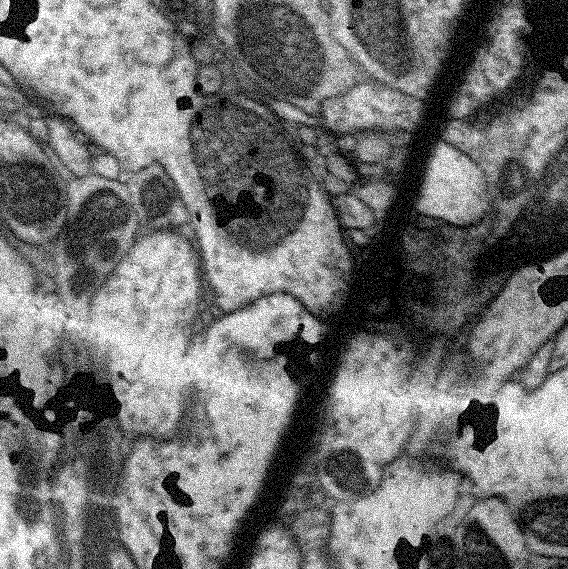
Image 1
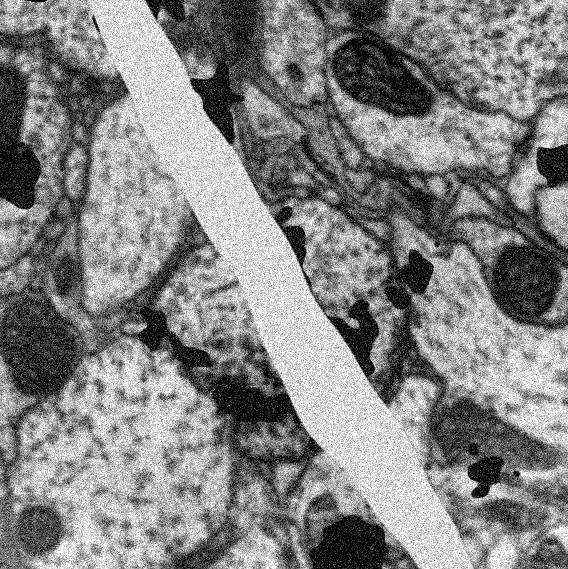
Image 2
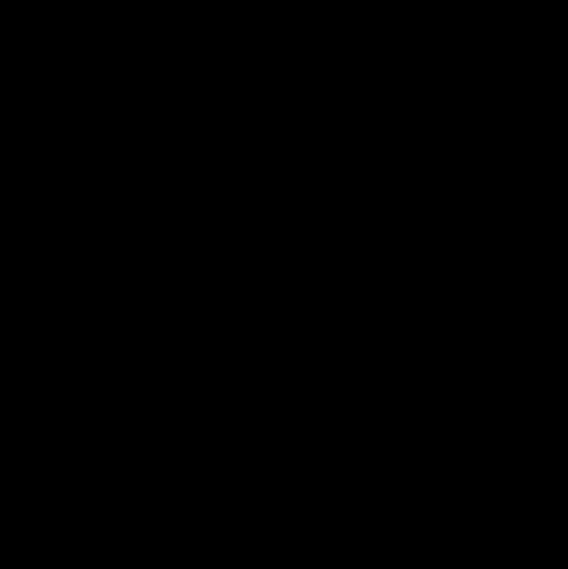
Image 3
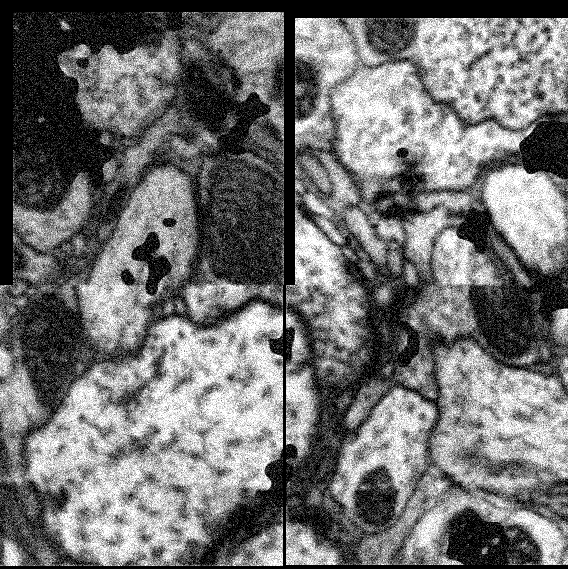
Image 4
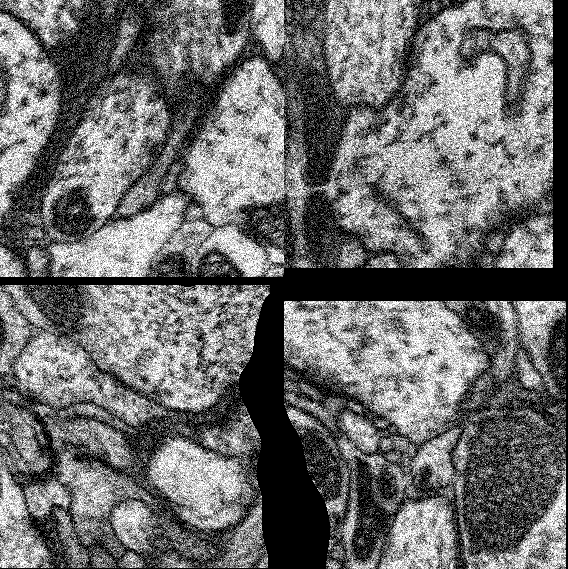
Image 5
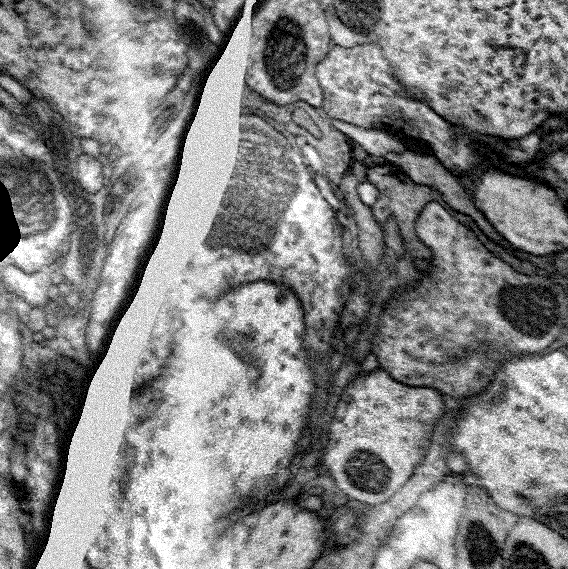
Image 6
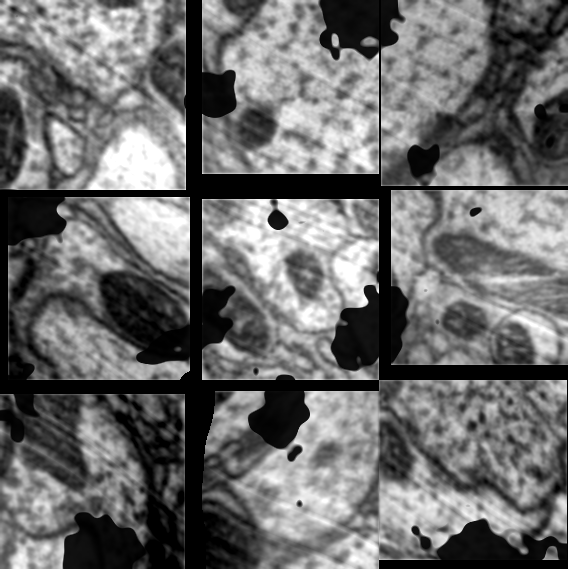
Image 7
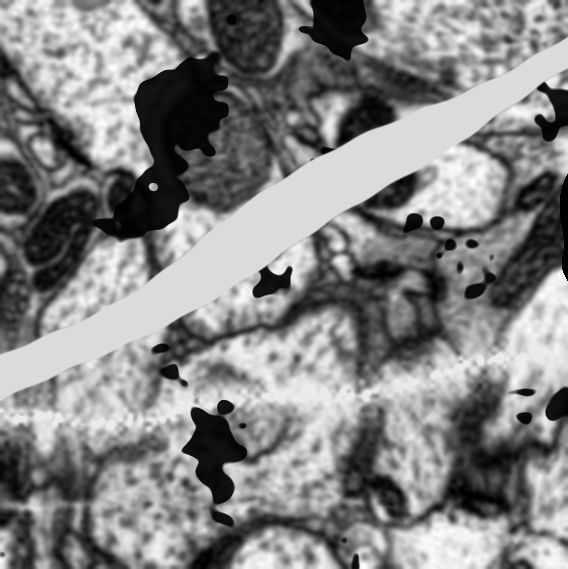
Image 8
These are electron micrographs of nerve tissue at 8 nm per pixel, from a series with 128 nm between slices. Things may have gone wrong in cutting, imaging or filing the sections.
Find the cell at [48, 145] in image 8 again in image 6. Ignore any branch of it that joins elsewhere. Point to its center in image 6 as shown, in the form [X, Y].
[90, 174]

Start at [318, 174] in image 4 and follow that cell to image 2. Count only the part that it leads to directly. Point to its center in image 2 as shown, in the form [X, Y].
[351, 153]

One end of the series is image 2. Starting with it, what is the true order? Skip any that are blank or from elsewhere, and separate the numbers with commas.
2, 7, 4, 6, 5, 1, 8

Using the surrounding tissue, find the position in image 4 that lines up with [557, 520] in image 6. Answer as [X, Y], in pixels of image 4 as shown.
[540, 501]

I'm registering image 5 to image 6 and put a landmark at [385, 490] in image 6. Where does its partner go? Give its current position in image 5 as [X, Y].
[87, 236]

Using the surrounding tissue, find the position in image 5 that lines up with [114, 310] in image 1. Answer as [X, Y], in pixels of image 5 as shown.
[345, 2]

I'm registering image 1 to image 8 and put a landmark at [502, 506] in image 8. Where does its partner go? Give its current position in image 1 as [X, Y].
[456, 461]

